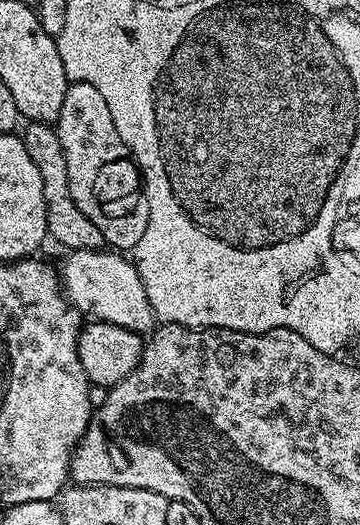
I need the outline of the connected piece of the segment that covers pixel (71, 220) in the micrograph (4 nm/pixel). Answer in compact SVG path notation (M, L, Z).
M30 122L27 130L21 131L22 142L28 148L28 156L32 156L32 164L36 164L40 172L40 180L44 180L44 204L46 205L46 233L51 239L55 238L67 251L99 250L104 243L100 236L100 228L92 224L76 208L76 200L72 200L72 192L68 188L68 164L62 155L58 131L53 125L44 122Z

